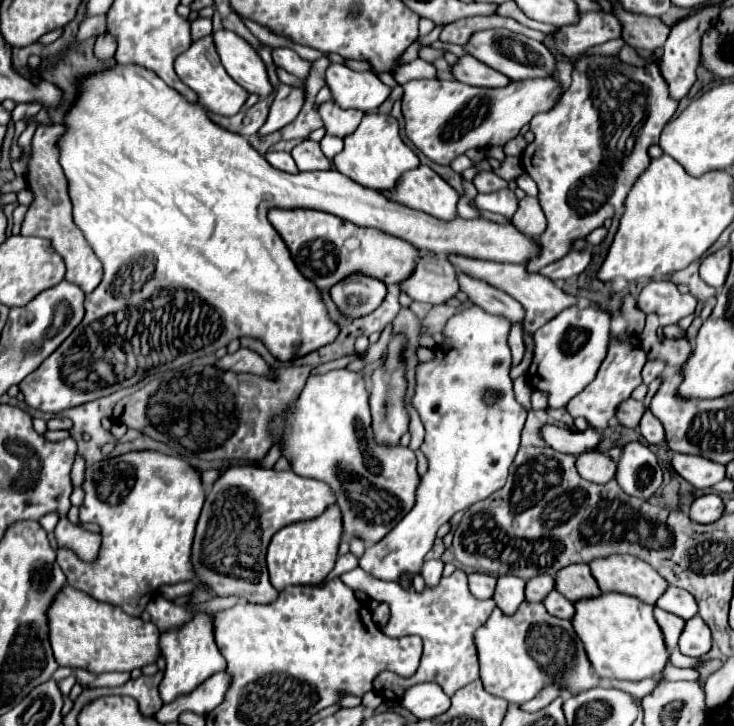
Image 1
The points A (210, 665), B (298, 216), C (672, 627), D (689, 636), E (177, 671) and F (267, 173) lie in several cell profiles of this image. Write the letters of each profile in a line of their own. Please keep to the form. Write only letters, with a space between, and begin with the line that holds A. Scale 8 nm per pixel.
A E
B
C
D
F

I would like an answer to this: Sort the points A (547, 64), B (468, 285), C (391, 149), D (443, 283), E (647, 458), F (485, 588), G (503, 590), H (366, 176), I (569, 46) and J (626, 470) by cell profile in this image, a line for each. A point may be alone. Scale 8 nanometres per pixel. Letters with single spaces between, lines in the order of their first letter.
A
B
C H
D
E J
F
G
I

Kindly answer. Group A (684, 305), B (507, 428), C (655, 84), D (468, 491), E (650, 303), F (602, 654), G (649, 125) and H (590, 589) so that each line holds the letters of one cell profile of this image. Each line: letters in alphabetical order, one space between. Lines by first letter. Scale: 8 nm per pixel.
A E
B D
C G
F
H

